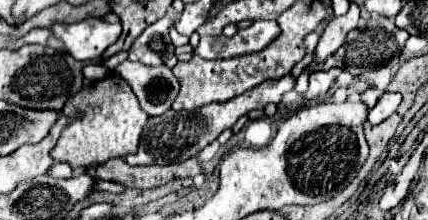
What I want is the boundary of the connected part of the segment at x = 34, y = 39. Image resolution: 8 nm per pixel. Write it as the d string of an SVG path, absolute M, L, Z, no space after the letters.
M36 28L36 30L30 30L26 36L24 36L24 42L26 44L46 44L46 40L52 36L52 32L48 28Z

